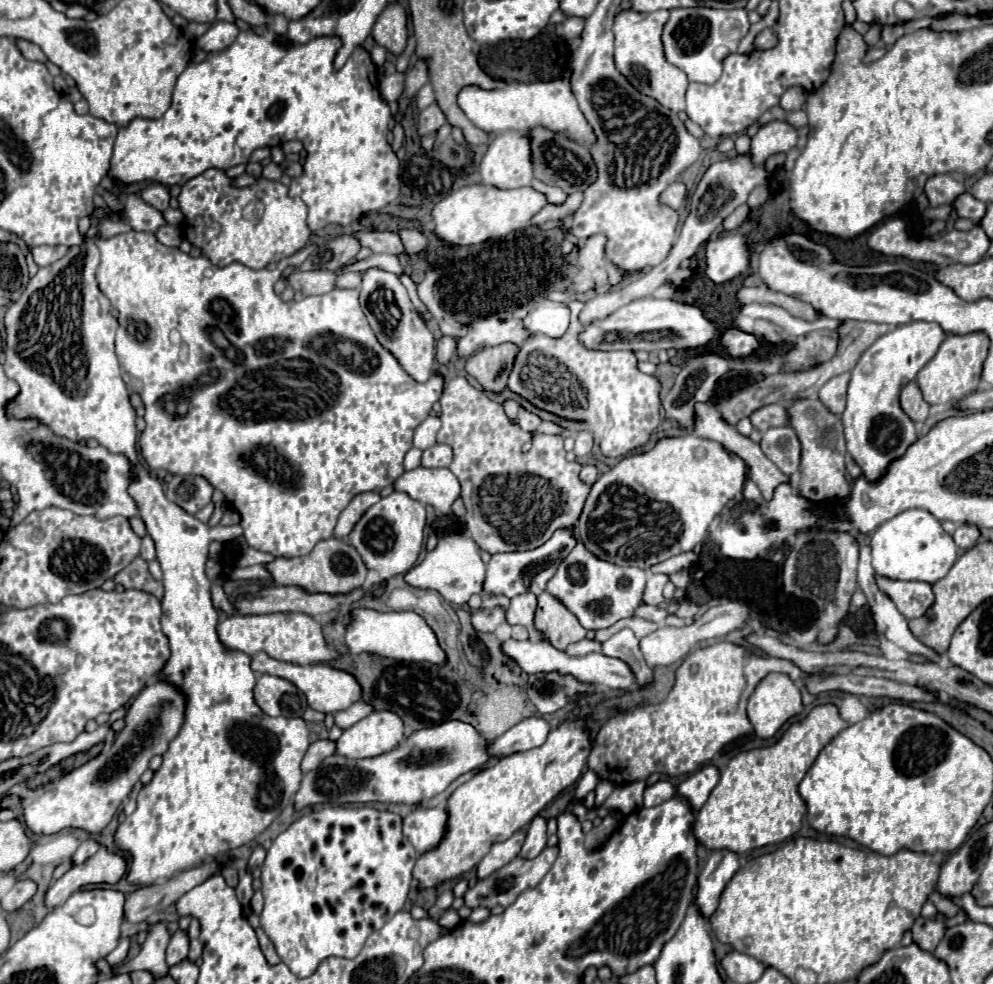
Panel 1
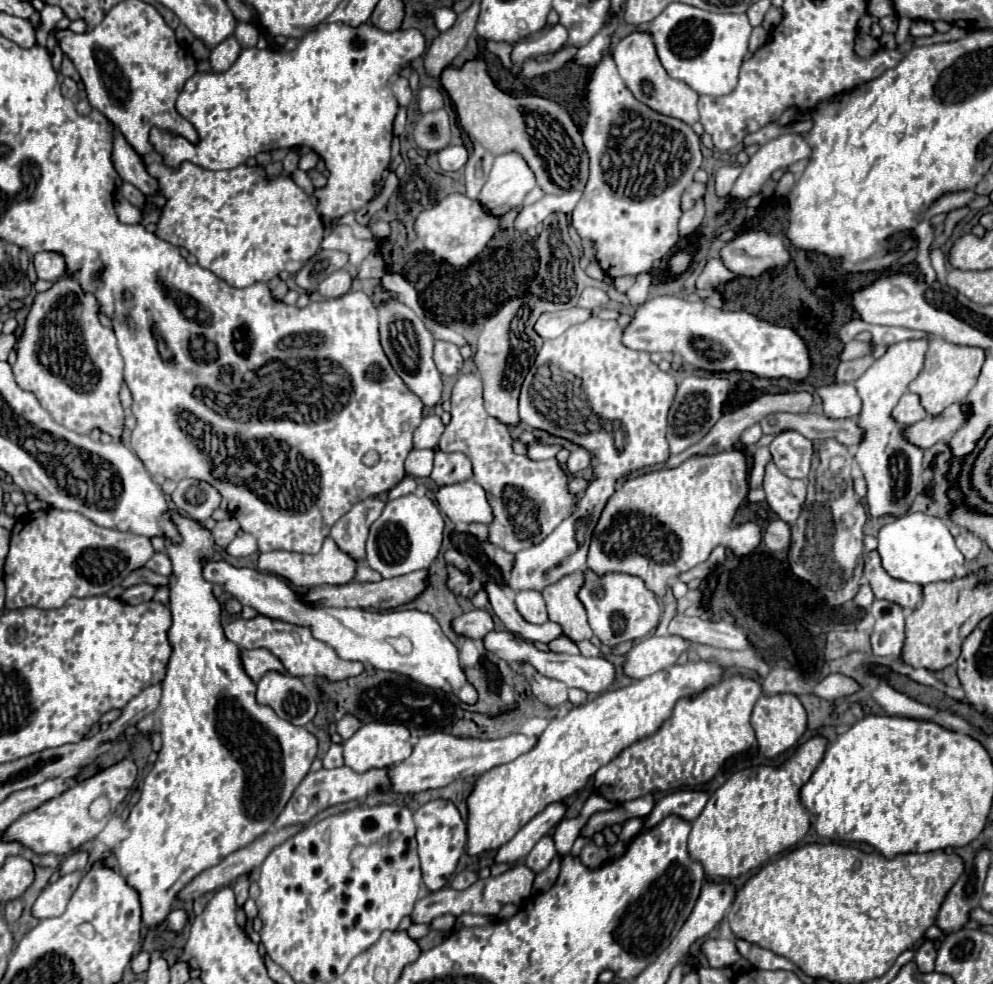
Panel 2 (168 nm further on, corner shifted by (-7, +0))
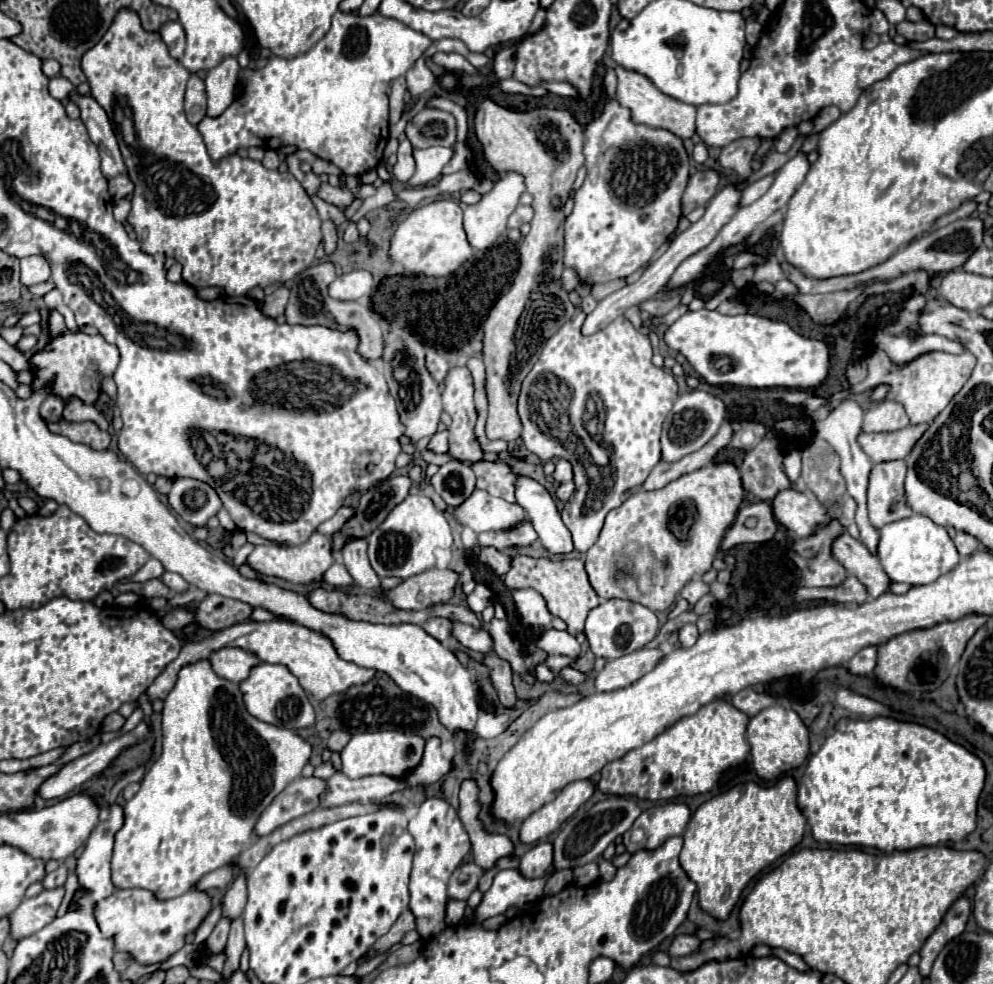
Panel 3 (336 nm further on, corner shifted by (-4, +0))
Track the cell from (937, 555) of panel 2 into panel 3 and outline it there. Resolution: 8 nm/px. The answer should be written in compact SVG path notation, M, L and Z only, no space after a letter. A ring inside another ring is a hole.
M912 515L896 523L888 523L880 529L878 559L892 581L908 585L928 585L940 575L952 571L958 565L960 555L944 527L932 523L924 515Z

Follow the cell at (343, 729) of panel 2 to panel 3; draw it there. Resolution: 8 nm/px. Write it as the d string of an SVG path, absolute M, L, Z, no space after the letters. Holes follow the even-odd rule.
M334 731L330 735L330 739L328 739L328 747L332 751L340 751L344 747L344 743L348 743L348 739L350 739L350 733L348 731Z

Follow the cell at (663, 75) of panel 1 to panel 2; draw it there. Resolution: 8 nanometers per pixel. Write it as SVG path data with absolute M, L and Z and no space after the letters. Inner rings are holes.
M631 33L629 37L625 37L613 49L613 61L619 67L619 75L621 75L623 83L629 87L629 91L635 95L635 99L645 103L653 111L659 111L661 115L667 115L667 117L681 119L687 125L695 125L699 121L699 113L697 113L699 95L693 89L689 89L683 81L671 79L667 75L667 71L661 67L659 57L655 53L653 39L647 33Z

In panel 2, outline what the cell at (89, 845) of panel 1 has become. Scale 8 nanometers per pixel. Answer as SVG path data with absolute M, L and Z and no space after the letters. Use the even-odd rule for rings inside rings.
M75 851L75 853L71 853L69 857L63 859L63 863L59 867L59 873L67 875L67 873L73 873L73 871L83 871L85 865L87 865L87 853Z

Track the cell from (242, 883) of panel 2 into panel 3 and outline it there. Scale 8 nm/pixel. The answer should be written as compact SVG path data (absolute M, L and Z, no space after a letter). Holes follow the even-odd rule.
M220 917L220 921L216 923L212 935L210 935L208 941L206 941L206 949L210 949L210 951L222 951L222 949L224 949L226 941L228 941L230 923L232 923L230 917Z

